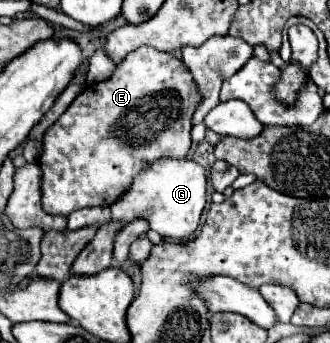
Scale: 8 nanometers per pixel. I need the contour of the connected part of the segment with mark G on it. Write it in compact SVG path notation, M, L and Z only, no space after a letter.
M158 158L152 166L144 168L132 180L132 186L110 206L112 220L130 224L136 218L148 220L150 228L162 238L184 242L188 240L200 222L200 214L206 204L206 170L194 160Z

